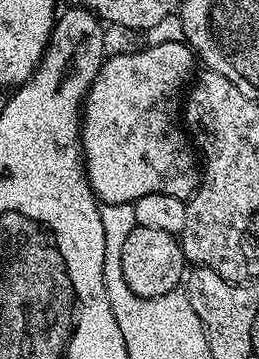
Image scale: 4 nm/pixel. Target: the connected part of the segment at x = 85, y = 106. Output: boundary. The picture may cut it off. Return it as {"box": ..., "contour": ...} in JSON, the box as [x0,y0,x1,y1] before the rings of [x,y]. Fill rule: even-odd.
{"box":[81,41,197,205],"contour":[[[183,41],[142,48],[136,53],[108,56],[81,106],[85,176],[96,198],[109,205],[130,205],[141,195],[154,193],[186,199],[197,188],[197,157],[180,124],[180,98],[175,98],[192,80],[191,68],[197,65],[197,58]]]}

